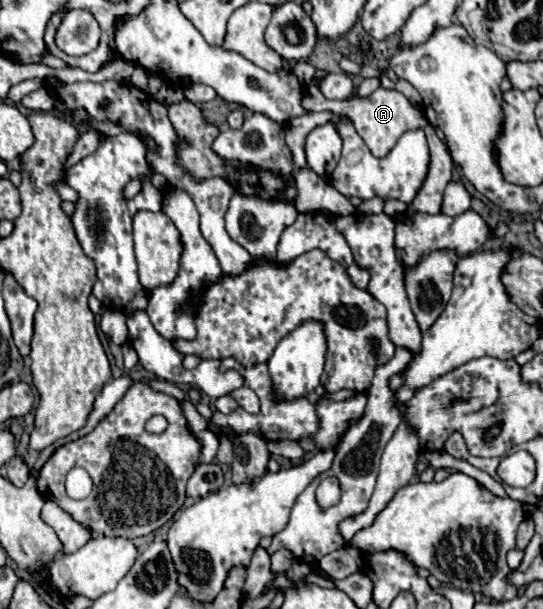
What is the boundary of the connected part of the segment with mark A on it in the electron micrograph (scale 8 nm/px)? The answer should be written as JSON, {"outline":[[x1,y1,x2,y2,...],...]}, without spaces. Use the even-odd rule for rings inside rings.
{"outline":[[310,84,306,86,304,94,302,94,302,106,308,112,330,111,333,114,348,116,356,128,356,132,362,136,362,140,366,142,366,146,370,148,370,152,376,158,384,158,394,144,398,142,398,138,408,132,408,130,416,130,416,128,424,129,428,124,428,120,424,118,423,110,414,108,406,96,402,96,398,90,386,90,386,88,376,88,368,98,352,98,352,100,334,101,326,99,320,90]]}

